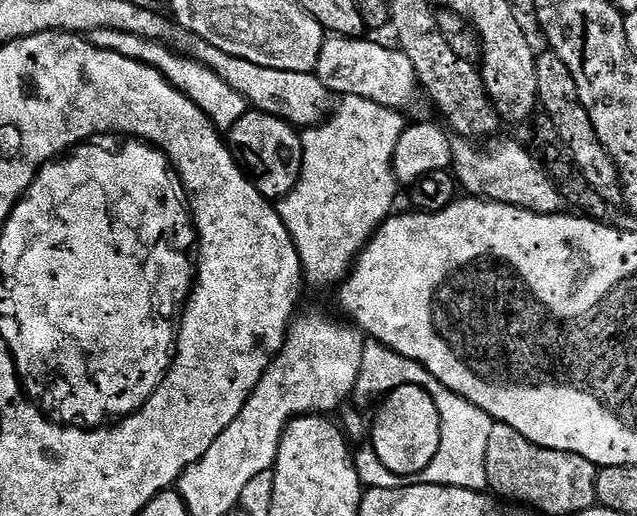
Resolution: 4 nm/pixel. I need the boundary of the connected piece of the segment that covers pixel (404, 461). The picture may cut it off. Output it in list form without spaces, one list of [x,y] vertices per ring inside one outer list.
[[[397,386],[397,390],[388,392],[382,397],[379,413],[369,424],[369,445],[375,456],[392,472],[395,478],[400,476],[418,476],[433,462],[437,454],[437,446],[441,446],[441,414],[437,414],[437,406],[433,406],[433,398],[421,386]]]

